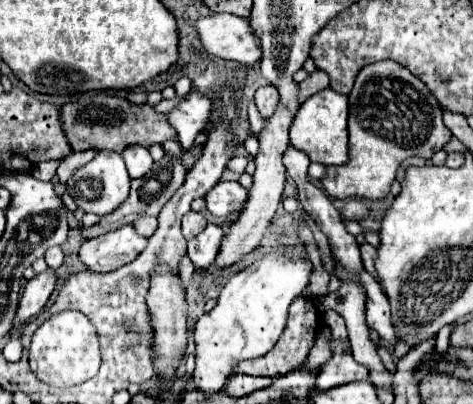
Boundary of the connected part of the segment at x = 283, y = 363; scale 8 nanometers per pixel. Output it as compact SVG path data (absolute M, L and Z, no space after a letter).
M298 297L290 309L288 309L288 321L286 321L286 327L278 339L278 343L264 355L264 357L258 357L254 361L242 361L236 369L236 373L244 373L244 375L254 375L254 377L282 377L286 375L288 371L294 371L296 367L300 367L310 351L310 347L314 345L314 335L316 335L316 329L318 329L318 323L320 323L320 315L318 315L318 309L316 305L310 301L310 299L302 299Z

